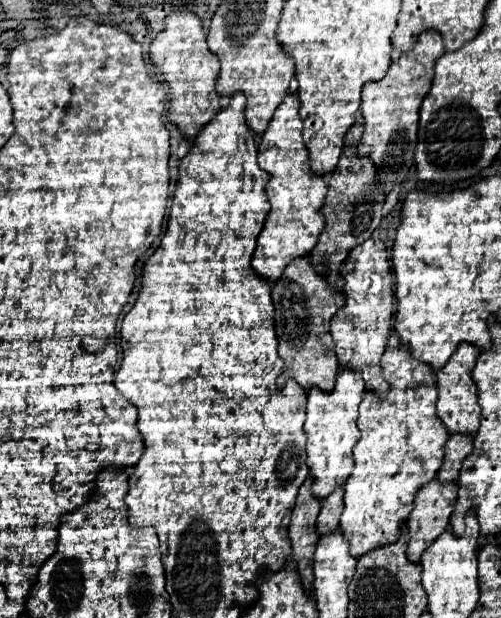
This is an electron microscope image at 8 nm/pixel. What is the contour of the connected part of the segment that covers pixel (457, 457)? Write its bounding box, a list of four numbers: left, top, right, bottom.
[437,435,473,483]

